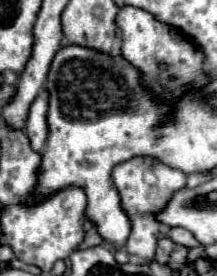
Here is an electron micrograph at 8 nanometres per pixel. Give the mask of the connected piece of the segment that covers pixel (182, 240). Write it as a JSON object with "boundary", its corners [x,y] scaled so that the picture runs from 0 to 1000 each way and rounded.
{"boundary":[[[747,819],[728,851],[728,866],[751,859],[783,862],[811,888],[853,891],[866,902],[922,895],[917,877],[899,859],[862,833],[834,822],[783,826]]]}

